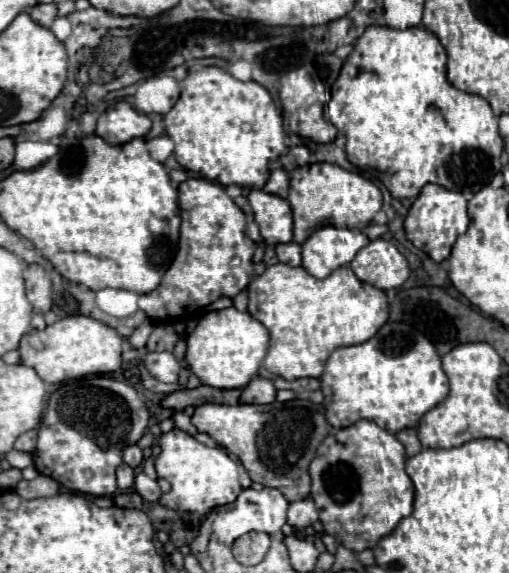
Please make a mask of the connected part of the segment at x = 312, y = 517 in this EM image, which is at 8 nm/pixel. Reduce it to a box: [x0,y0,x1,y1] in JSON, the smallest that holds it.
[288,496,318,528]

